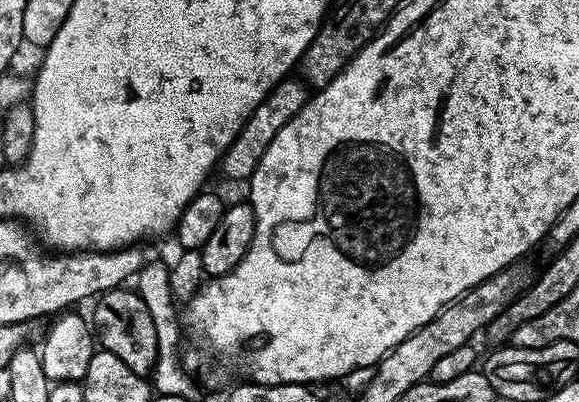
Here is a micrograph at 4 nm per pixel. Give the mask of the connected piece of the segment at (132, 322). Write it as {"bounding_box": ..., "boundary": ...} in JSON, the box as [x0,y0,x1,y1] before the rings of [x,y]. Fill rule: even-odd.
{"bounding_box":[90,286,158,377],"boundary":[[[128,286],[111,288],[110,291],[95,297],[92,306],[90,323],[99,347],[114,354],[114,358],[122,358],[122,362],[126,362],[126,366],[130,366],[134,374],[147,377],[153,371],[158,358],[158,335],[154,318],[139,293],[131,287],[128,289]]]}

